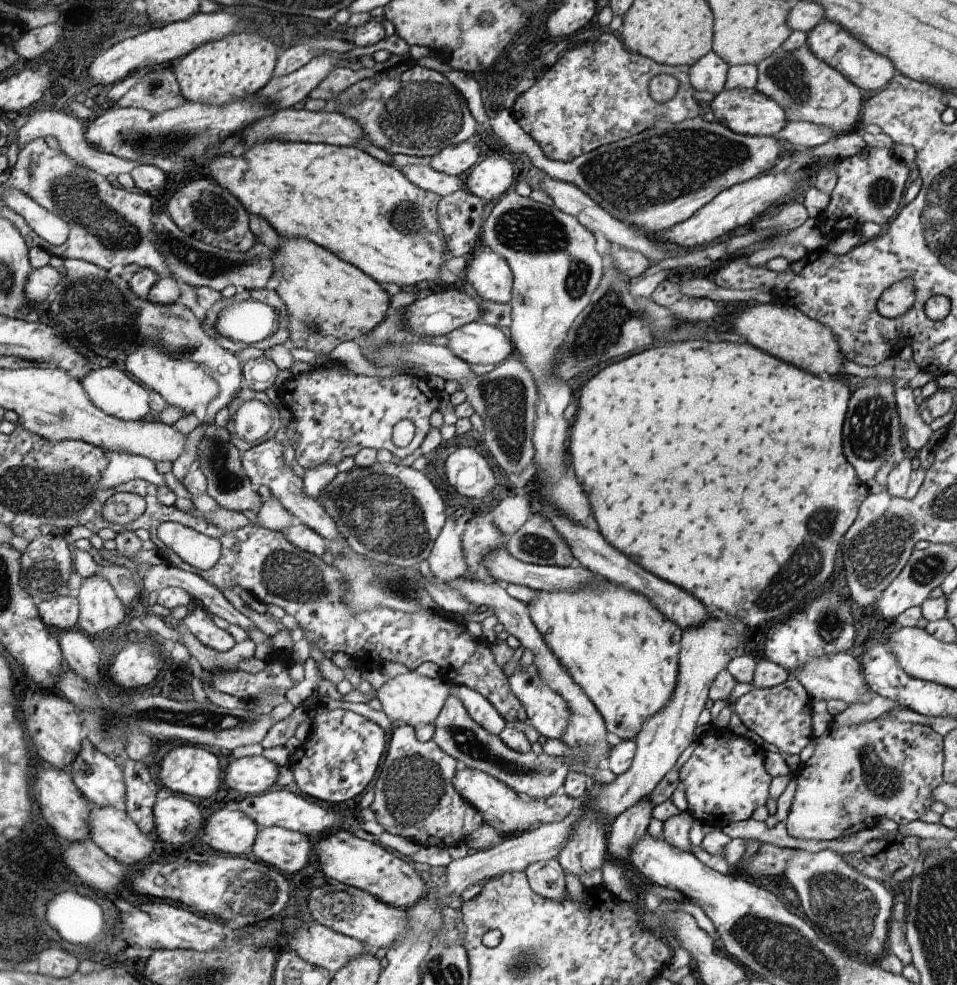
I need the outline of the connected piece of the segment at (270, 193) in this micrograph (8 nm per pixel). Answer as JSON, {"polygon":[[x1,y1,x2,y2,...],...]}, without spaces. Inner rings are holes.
{"polygon":[[266,140,266,142,260,142,260,144,256,144,256,146,252,146,252,148,248,148,245,151,240,157,234,157,232,154,227,153,212,158,212,161,208,164,210,176,212,176,212,180,218,186,226,188,232,196,236,196,246,212,249,214,254,212,256,216,268,218,268,222,272,224,272,228,278,232,280,238,283,240,308,240,308,242,312,242,316,246,322,246,324,250,328,250,330,254,337,255,344,262,352,263,354,267,364,271,366,275,369,275,378,283,394,283,402,287,408,284,416,284,416,282,440,281,441,269,447,260,444,254,446,252,446,244,444,244,444,236,442,236,440,226,438,226,437,216,438,202,442,197,438,194,434,195,432,192,422,190,400,168,396,168,391,164,384,164,384,162,380,162,380,160,373,158,361,149,350,148,350,146,334,146,327,143]]}

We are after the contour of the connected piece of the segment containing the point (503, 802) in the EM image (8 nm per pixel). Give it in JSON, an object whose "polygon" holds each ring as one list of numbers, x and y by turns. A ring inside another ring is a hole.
{"polygon":[[459,766,455,786,462,799,472,803,485,816,486,824,505,837,530,832,541,824,561,822,576,809,576,800,563,791,544,799,522,797,505,783,498,782,496,778,472,768]]}

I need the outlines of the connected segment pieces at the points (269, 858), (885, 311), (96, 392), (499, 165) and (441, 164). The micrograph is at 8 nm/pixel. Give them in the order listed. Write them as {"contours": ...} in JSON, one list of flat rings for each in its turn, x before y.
{"contours":[[[264,827,258,833,254,846,254,856,261,862,277,867,282,873,299,872,304,866,309,867,312,858,312,844,304,834,281,827]],[[904,278,902,282,894,282,894,286,882,292,876,302,876,309,882,317,894,319,910,310,910,306,914,306,914,300,914,282,910,282,910,278]],[[122,366,93,367,88,376,84,377,80,382,89,398,93,400,93,403,100,407,105,414,115,418,126,420,126,422,136,422,136,420,143,420,142,418,152,410,149,405,148,389,132,379]],[[494,154,483,159,470,175,464,177,465,188,485,203,507,192,514,182,512,164,506,158]],[[462,142,459,145,448,146,438,156,432,157,430,166,442,174,457,176,476,162,478,162,478,148]]]}

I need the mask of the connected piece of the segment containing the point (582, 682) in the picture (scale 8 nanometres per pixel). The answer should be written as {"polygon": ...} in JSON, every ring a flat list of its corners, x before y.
{"polygon":[[599,578,592,584,580,584,576,590,536,591,536,598,532,598,526,606,550,650,554,650,562,666,566,666,578,686,582,686,582,690,596,704,612,734,634,741,646,722,660,714,673,700,680,676,684,631,678,624,666,619,645,595]]}

